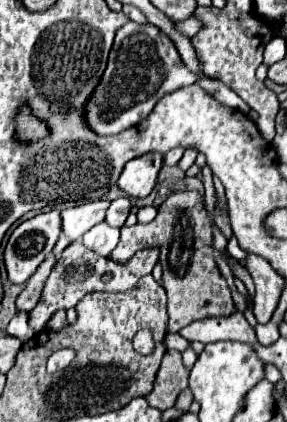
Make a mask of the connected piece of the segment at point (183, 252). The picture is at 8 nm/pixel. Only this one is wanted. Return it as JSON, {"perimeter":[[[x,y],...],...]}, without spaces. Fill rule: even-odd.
{"perimeter":[[[198,191],[172,193],[162,205],[156,219],[148,225],[124,227],[112,259],[128,261],[136,251],[146,247],[160,249],[160,265],[164,270],[164,287],[168,295],[168,331],[180,331],[192,321],[204,317],[222,317],[234,313],[234,303],[226,279],[220,275],[214,259],[212,219],[204,207],[204,197]]]}

